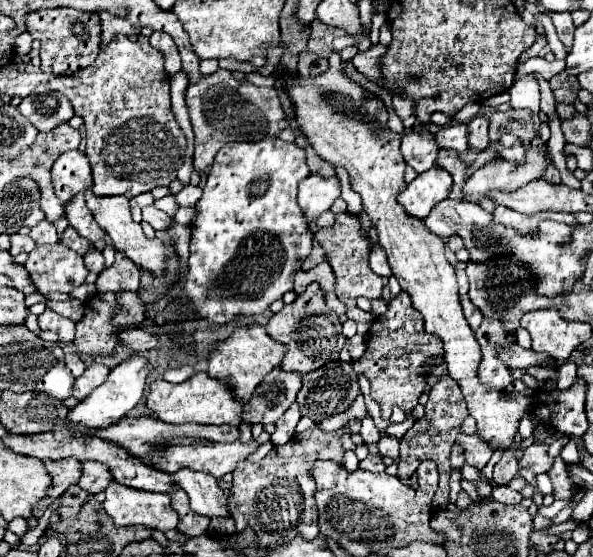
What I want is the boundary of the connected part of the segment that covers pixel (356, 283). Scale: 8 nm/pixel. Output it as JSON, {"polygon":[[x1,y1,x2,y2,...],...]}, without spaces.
{"polygon":[[338,214,334,226,330,228,322,228,314,234,316,242,326,250,326,258,328,264,332,266,334,274,336,274,336,296,348,304,348,318,352,318,354,322,358,322,358,334,366,336,372,324,372,314,362,312,360,308,356,308,356,298,364,296,364,298,378,298,382,294,382,278,376,276,370,266,368,266,368,242,366,238,360,236,360,222,356,216,352,214]]}

